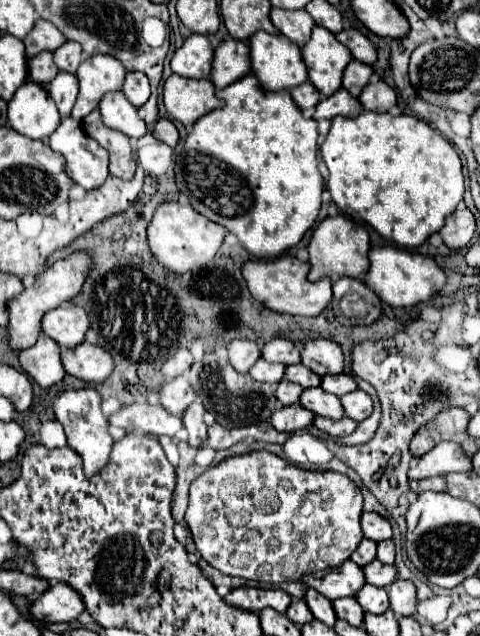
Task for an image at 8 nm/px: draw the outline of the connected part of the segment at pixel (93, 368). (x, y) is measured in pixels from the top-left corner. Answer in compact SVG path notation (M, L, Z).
M81 343L65 349L61 357L65 371L85 383L103 383L115 369L115 361L111 361L111 355L99 345Z

